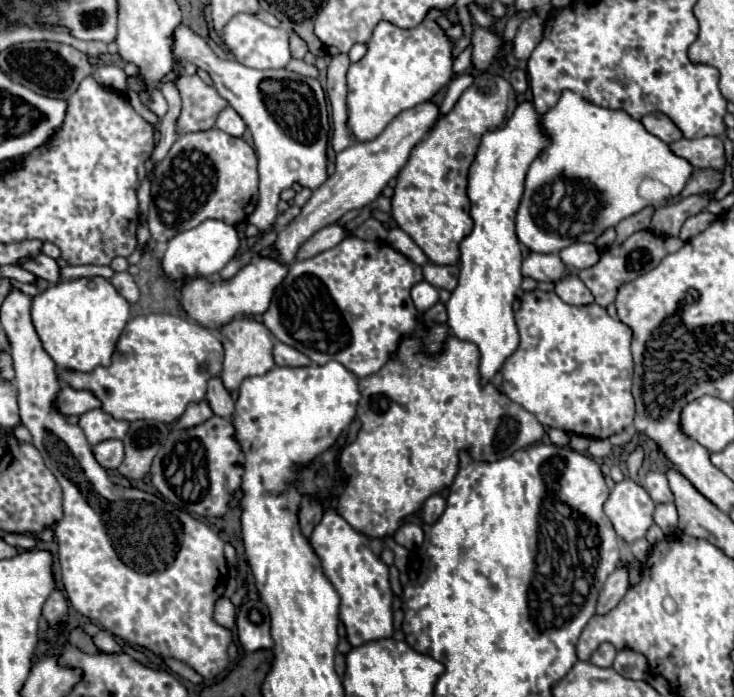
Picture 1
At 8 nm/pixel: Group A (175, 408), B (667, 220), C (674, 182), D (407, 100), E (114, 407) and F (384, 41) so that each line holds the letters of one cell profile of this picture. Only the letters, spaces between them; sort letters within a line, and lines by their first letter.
A E
B
C
D F

